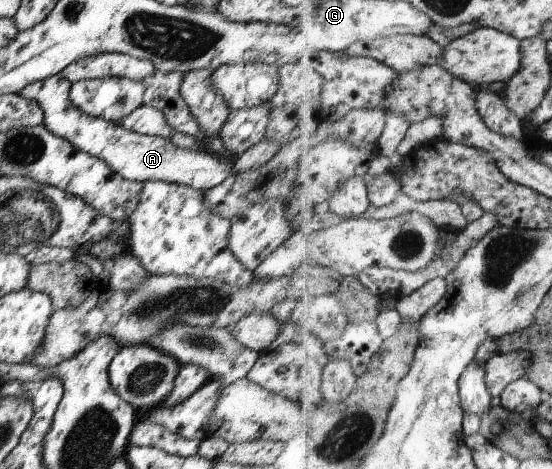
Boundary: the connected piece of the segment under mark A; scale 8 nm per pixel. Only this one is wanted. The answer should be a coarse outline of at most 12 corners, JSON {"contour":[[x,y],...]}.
{"contour":[[58,73],[21,88],[42,126],[121,178],[205,191],[234,158],[81,114]]}

